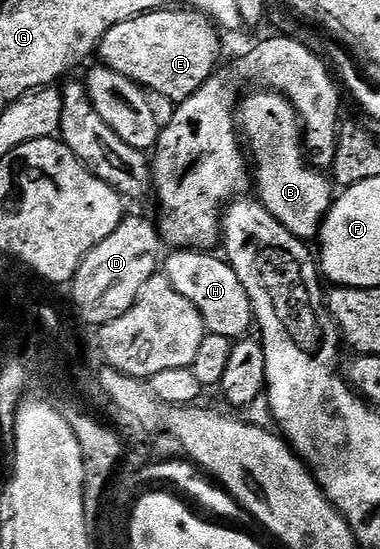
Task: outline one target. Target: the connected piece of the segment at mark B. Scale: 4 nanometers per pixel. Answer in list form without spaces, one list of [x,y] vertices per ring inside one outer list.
[[[275,92],[264,93],[268,94],[252,94],[245,102],[243,99],[238,106],[238,126],[242,131],[243,137],[246,139],[246,146],[250,154],[250,149],[252,149],[254,186],[260,189],[260,194],[258,193],[259,201],[264,203],[267,210],[291,234],[305,240],[315,239],[320,233],[320,224],[328,214],[328,210],[334,201],[334,193],[332,194],[333,183],[327,177],[324,179],[320,175],[323,173],[319,169],[313,168],[311,165],[308,165],[309,167],[304,166],[304,158],[306,162],[306,150],[302,145],[302,123],[300,115],[297,114],[292,103],[283,94]]]

